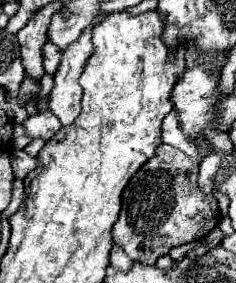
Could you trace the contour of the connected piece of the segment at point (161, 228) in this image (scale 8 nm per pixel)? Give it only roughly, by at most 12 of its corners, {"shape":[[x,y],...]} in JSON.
{"shape":[[159,145],[123,191],[113,241],[145,265],[219,223],[201,159]]}

